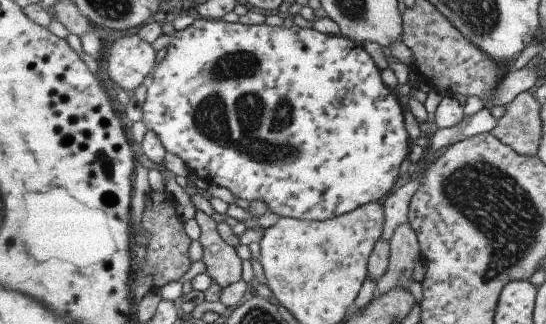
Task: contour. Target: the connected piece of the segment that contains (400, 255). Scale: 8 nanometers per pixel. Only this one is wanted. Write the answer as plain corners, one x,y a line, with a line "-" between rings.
408,223
395,227
389,239
389,261
384,275
377,280
373,297
379,297
391,287
407,289
419,304
422,299
420,283
413,281
411,271
415,261
421,259
418,242

